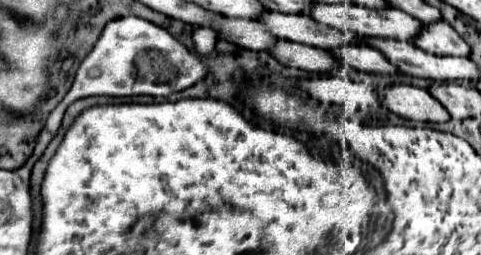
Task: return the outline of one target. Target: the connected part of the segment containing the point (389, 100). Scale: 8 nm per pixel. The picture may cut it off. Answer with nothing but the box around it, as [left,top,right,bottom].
[379,82,449,122]

